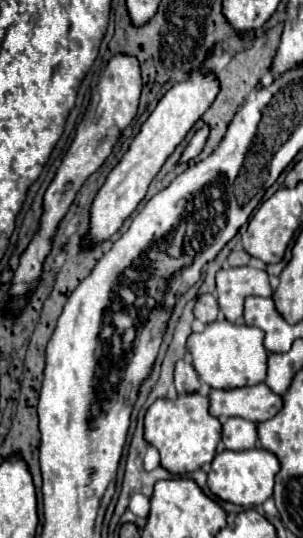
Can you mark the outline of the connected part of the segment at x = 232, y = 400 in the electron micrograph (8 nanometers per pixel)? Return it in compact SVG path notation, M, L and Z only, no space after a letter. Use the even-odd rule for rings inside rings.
M266 384L236 388L236 390L212 390L210 414L212 416L240 416L252 422L264 422L274 418L282 410L282 396L274 394Z

